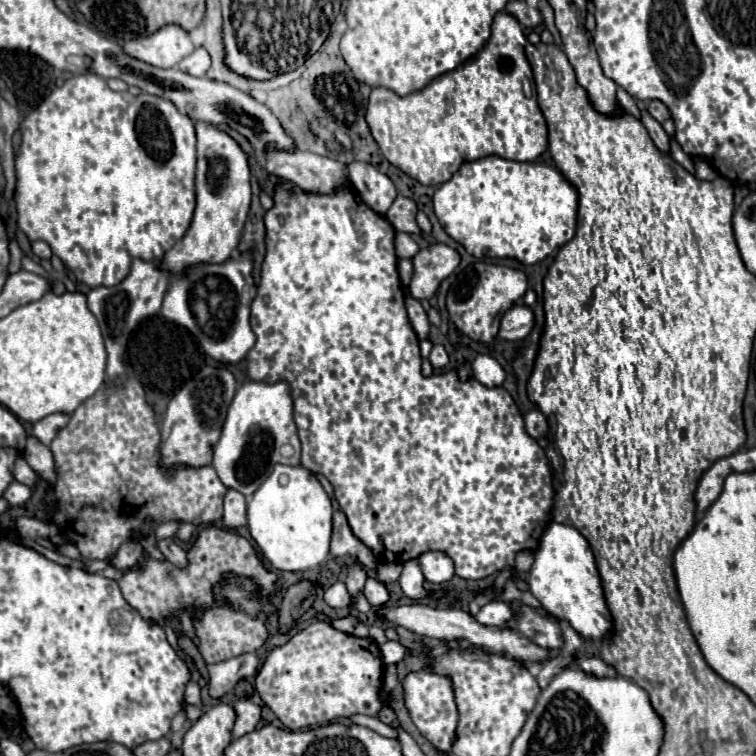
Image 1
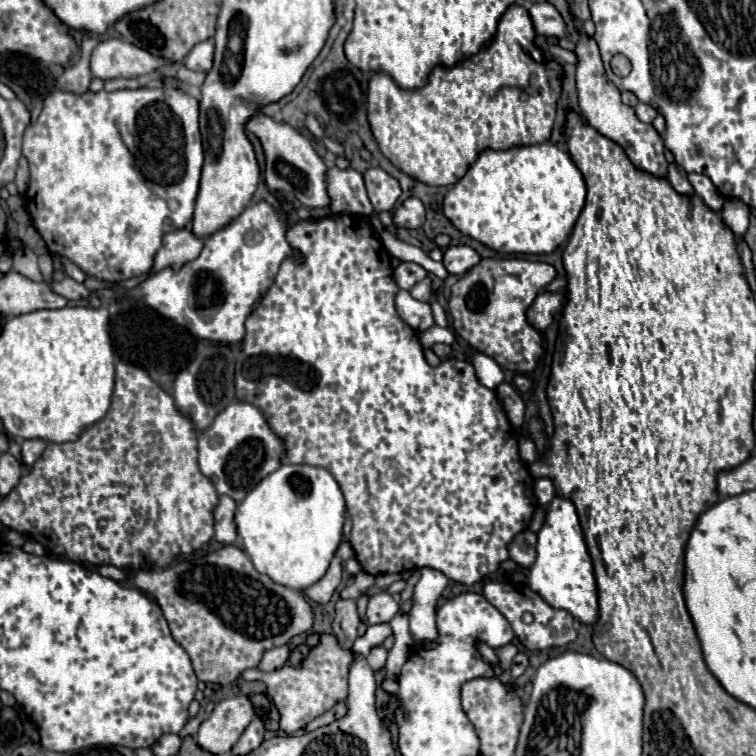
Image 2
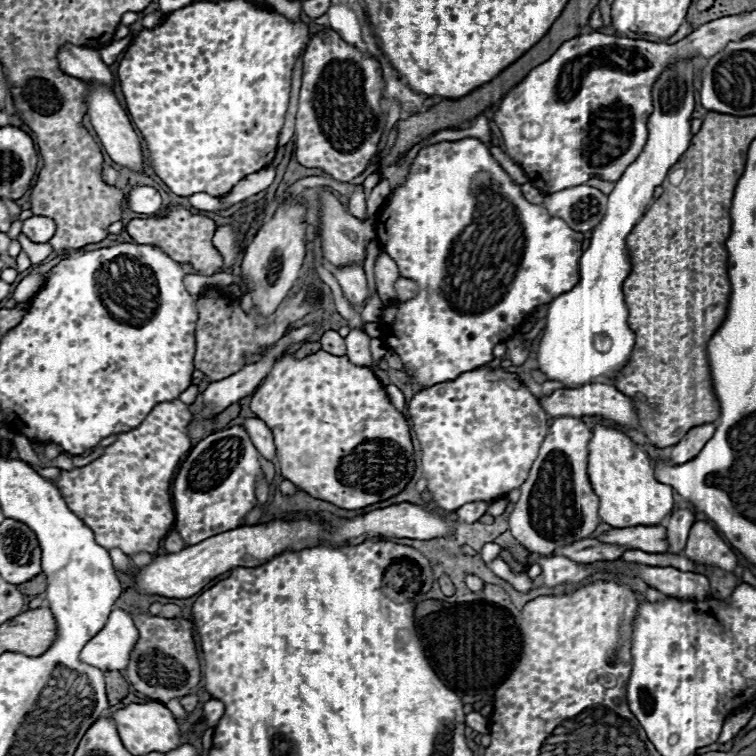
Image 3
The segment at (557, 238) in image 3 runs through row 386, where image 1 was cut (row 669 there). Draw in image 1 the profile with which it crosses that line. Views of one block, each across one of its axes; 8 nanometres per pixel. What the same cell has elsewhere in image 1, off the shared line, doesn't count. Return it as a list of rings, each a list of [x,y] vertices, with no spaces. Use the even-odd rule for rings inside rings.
[[[426,668],[426,670],[412,672],[406,676],[404,692],[406,692],[406,708],[408,708],[410,718],[414,720],[416,728],[436,748],[440,748],[442,752],[448,752],[454,742],[454,730],[456,730],[456,722],[458,722],[458,712],[456,712],[450,680],[444,676],[436,676],[430,672],[430,668]]]

